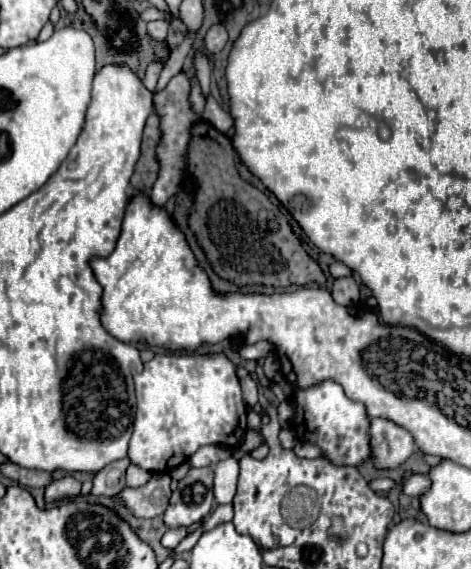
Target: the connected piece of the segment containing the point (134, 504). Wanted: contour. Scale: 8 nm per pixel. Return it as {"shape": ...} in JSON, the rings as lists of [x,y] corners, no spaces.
{"shape":[[[152,474],[150,482],[140,488],[124,488],[120,498],[138,518],[154,518],[162,514],[170,500],[170,476]]]}

